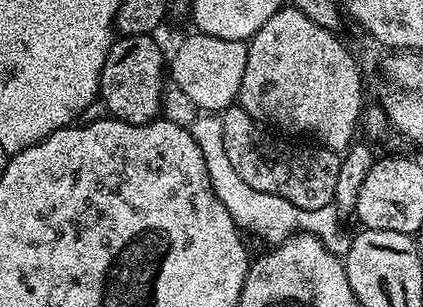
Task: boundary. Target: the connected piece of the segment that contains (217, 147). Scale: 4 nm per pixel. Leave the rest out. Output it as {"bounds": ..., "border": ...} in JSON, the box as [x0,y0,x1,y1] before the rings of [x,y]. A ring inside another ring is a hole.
{"bounds":[189,114,352,247],"border":[[[198,114],[189,129],[196,146],[199,147],[200,154],[203,155],[203,164],[208,172],[212,190],[216,198],[220,198],[224,210],[228,210],[228,214],[234,219],[239,229],[248,234],[252,232],[264,240],[274,240],[270,242],[281,242],[297,233],[309,232],[311,236],[319,237],[327,246],[334,245],[333,243],[337,240],[340,247],[349,247],[352,236],[351,233],[348,234],[342,229],[343,217],[336,207],[304,210],[300,206],[292,206],[288,198],[252,190],[252,186],[248,186],[248,182],[244,182],[244,178],[236,174],[232,162],[228,162],[228,154],[224,154],[224,132],[221,119],[217,115]]]}

